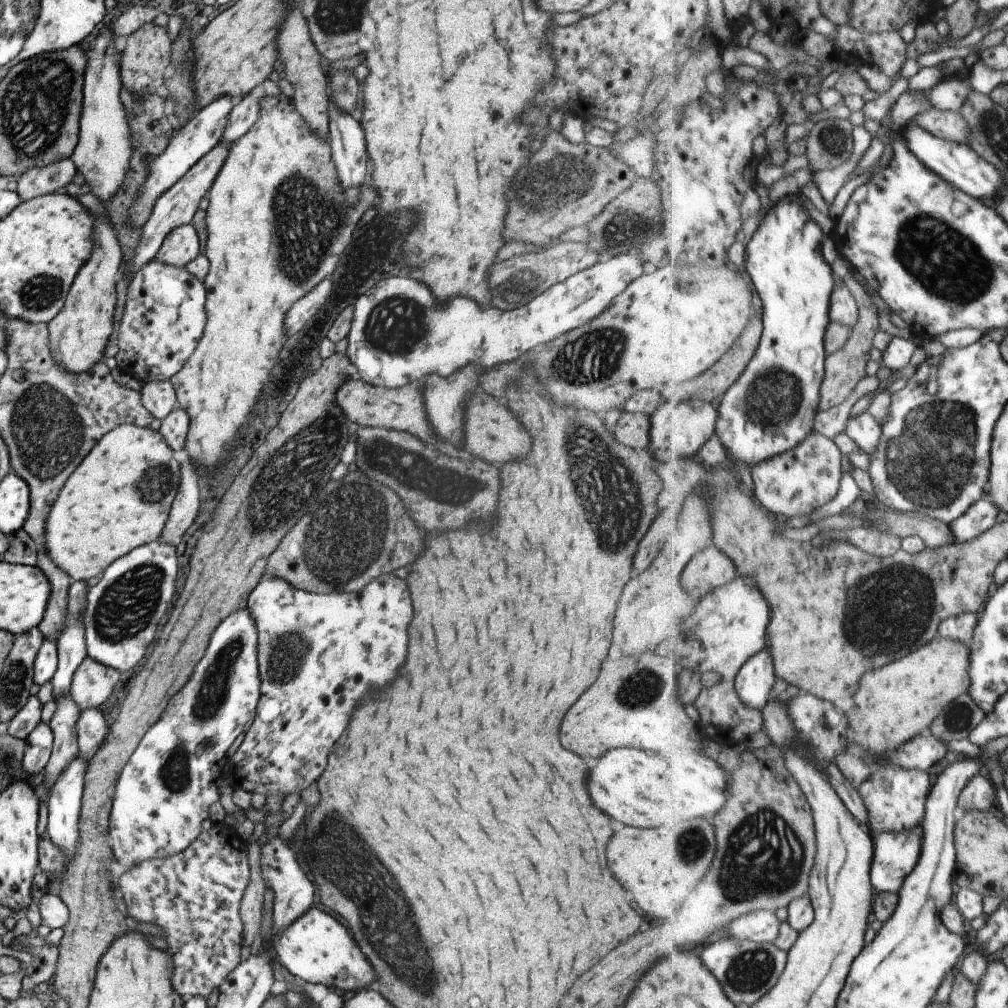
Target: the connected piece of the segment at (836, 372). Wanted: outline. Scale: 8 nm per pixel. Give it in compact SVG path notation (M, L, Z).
M850 272L846 276L846 284L855 293L855 297L859 300L860 308L862 308L859 323L853 329L853 334L849 338L848 344L840 351L830 354L827 358L827 378L823 384L822 400L820 410L827 411L834 407L844 404L854 394L860 383L868 376L868 364L877 356L872 352L874 348L874 338L880 331L880 310L876 306L876 302L872 300L872 296L868 294L868 290L856 280L854 272Z

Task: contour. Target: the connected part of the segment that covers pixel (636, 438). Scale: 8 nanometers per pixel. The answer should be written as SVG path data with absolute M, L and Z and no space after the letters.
M626 413L619 418L614 436L619 443L632 448L648 448L651 420L647 414Z

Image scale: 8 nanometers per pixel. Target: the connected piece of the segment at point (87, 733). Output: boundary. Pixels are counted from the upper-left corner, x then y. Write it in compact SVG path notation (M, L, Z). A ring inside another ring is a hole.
M98 707L80 711L77 724L77 743L80 757L91 764L95 752L109 733L108 724Z

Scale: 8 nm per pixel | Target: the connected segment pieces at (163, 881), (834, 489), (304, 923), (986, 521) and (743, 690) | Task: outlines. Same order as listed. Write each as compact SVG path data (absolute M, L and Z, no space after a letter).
M224 821L213 823L212 828L206 831L203 830L182 852L173 854L172 856L164 857L163 859L150 859L144 864L140 863L138 867L128 870L120 877L119 885L116 888L117 894L124 907L124 912L127 916L132 917L138 922L151 922L152 924L158 924L166 932L166 938L168 941L168 952L171 954L173 962L173 975L171 978L172 986L175 991L180 994L181 997L187 998L192 995L200 995L206 997L219 987L223 980L241 963L240 954L242 954L243 944L243 920L240 916L241 900L248 883L250 882L250 867L247 855L247 844L245 840L240 838L236 833L236 828L227 825Z
M814 432L808 440L783 455L757 464L753 470L754 496L772 514L804 516L833 501L843 483L844 454L833 438Z
M311 908L295 920L284 932L272 939L277 958L282 966L300 983L320 982L324 986L340 990L360 990L376 982L376 972L368 958L360 952L356 940L352 940L348 928L338 924L330 914Z
M986 494L966 515L951 524L954 542L970 543L979 536L986 535L997 525L1000 510L991 494Z
M766 648L748 660L744 668L740 670L740 674L737 676L737 689L744 703L763 712L772 700L772 690L774 690L776 682L778 682L778 676L775 667L775 658L772 651Z

